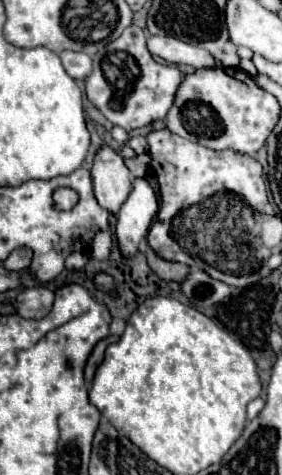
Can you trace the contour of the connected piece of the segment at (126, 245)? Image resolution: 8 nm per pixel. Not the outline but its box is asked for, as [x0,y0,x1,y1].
[117,179,159,257]

